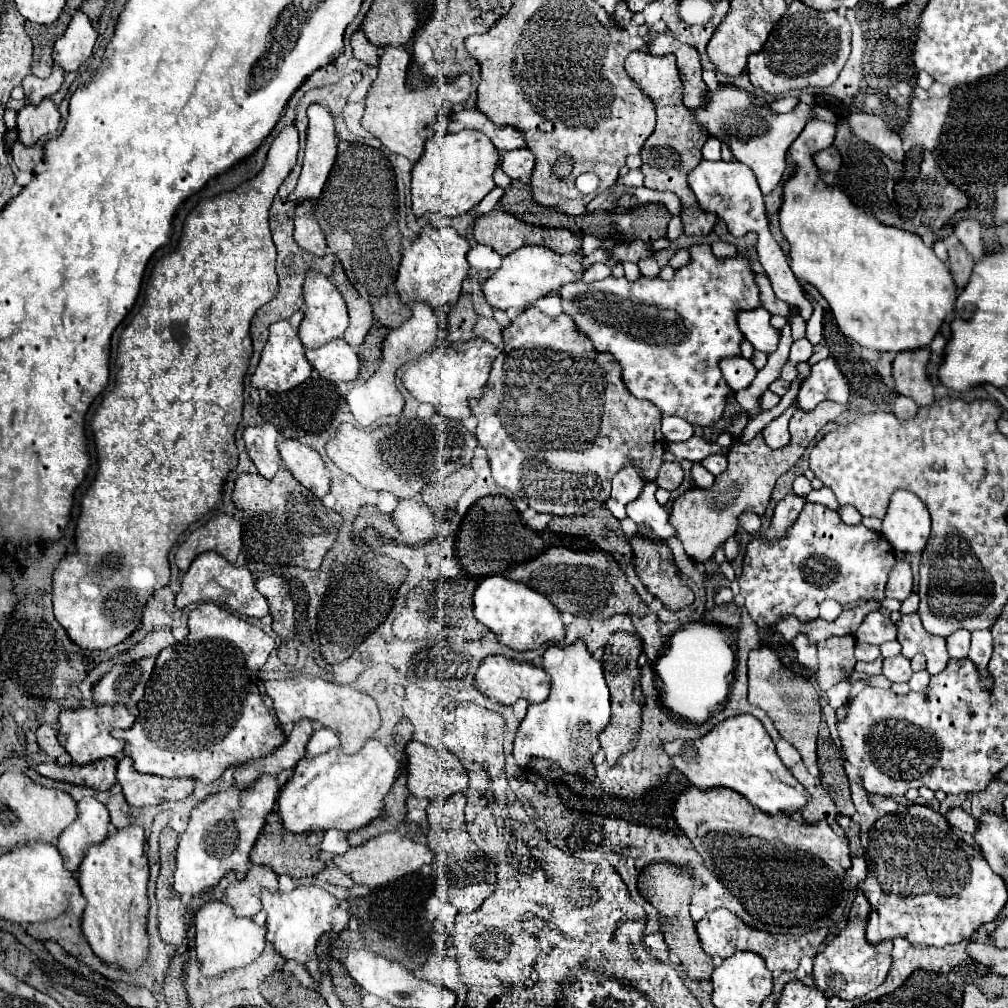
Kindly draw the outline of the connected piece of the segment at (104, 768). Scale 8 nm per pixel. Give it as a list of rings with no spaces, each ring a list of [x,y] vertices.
[[[102,758],[86,766],[60,766],[56,762],[44,762],[36,766],[36,772],[44,778],[68,782],[76,786],[88,786],[94,790],[110,790],[116,784],[116,760]]]

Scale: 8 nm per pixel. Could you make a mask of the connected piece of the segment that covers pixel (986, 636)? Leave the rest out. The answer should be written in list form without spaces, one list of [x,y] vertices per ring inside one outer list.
[[[990,630],[974,632],[968,658],[978,666],[978,670],[986,670],[990,656],[992,656],[992,634],[990,634]]]

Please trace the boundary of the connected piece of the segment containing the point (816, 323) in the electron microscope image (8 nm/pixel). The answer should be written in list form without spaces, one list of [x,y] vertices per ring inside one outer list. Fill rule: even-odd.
[[[810,300],[814,304],[814,314],[808,320],[808,328],[806,328],[806,338],[810,340],[810,344],[818,344],[822,340],[822,306],[816,304],[814,300]]]

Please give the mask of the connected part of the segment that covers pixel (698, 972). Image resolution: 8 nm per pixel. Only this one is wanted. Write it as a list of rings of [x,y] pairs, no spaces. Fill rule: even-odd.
[[[668,862],[646,866],[642,870],[640,878],[638,878],[638,892],[640,892],[640,896],[644,900],[648,900],[650,904],[654,904],[654,908],[658,908],[658,916],[662,920],[660,932],[664,936],[664,942],[666,942],[668,950],[678,956],[678,960],[686,968],[686,974],[688,974],[690,980],[710,980],[710,974],[714,970],[712,958],[702,952],[698,936],[696,936],[694,922],[692,922],[692,918],[688,914],[690,888],[692,888],[690,876],[684,876],[674,864],[668,864]]]

